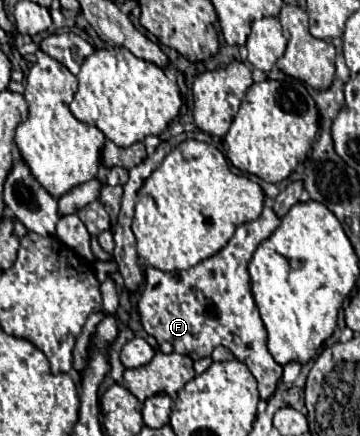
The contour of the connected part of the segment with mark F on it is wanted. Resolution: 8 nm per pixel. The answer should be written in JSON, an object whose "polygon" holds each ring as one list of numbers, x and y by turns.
{"polygon":[[263,209,259,219,241,225,219,253,195,267,175,273,147,267,145,289,141,291,137,305,143,329,157,339,161,353,183,353,197,361,201,357,211,357,211,351,223,345,249,367,259,383,261,399,269,399,275,393,275,383,281,377,283,367,277,365,265,349,265,327,261,325,251,295,247,265,257,245,271,237,279,223,281,221,271,209]]}

